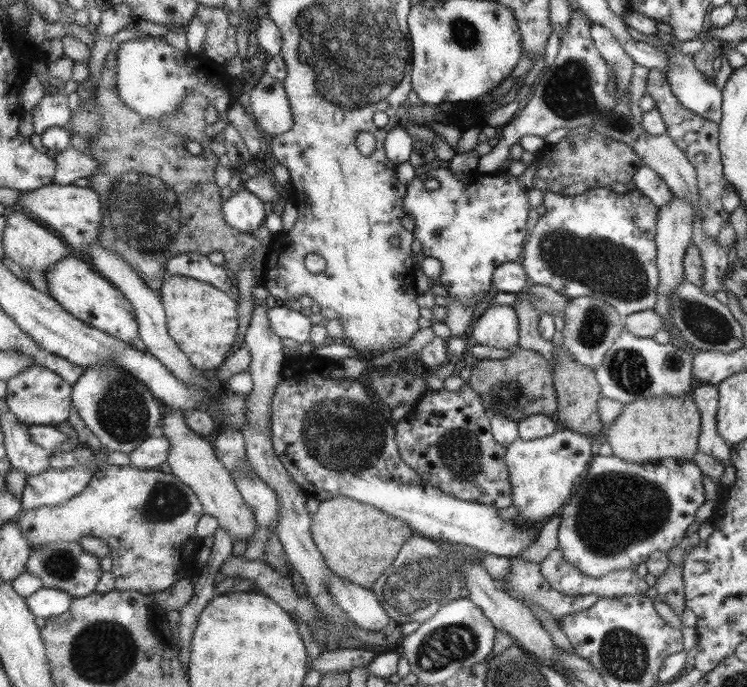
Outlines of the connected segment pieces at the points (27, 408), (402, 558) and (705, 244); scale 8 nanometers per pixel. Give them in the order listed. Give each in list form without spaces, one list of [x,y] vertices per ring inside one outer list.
[[[40,363],[6,382],[4,398],[8,411],[25,425],[54,426],[65,422],[69,408],[72,407],[71,386],[59,376],[44,368]]]
[[[414,534],[404,542],[395,560],[370,590],[391,621],[398,622],[399,625],[404,622],[417,622],[420,625],[429,620],[441,606],[459,598],[461,580],[461,572],[451,553],[439,542]]]
[[[696,218],[693,224],[693,237],[691,242],[700,250],[702,260],[702,285],[701,290],[713,296],[720,290],[721,276],[727,266],[727,253],[723,251],[715,238],[712,236],[704,236],[704,231],[701,230],[700,218]]]

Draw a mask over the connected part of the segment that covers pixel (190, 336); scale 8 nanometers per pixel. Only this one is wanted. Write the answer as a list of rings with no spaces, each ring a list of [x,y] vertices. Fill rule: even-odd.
[[[167,276],[160,286],[159,295],[163,302],[164,320],[171,340],[181,353],[199,372],[217,369],[231,352],[237,332],[237,312],[235,300],[225,291],[185,276]]]

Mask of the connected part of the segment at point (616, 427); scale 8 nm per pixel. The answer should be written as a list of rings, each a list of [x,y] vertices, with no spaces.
[[[692,394],[680,397],[669,395],[647,397],[625,403],[620,413],[606,430],[606,442],[613,455],[633,463],[658,463],[667,458],[692,461],[697,453],[700,433],[700,412]]]

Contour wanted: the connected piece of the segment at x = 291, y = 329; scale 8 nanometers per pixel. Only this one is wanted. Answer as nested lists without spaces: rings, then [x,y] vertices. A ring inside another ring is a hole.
[[[266,306],[261,309],[268,318],[268,327],[279,338],[293,340],[299,345],[309,341],[311,322],[300,312],[287,307]]]

